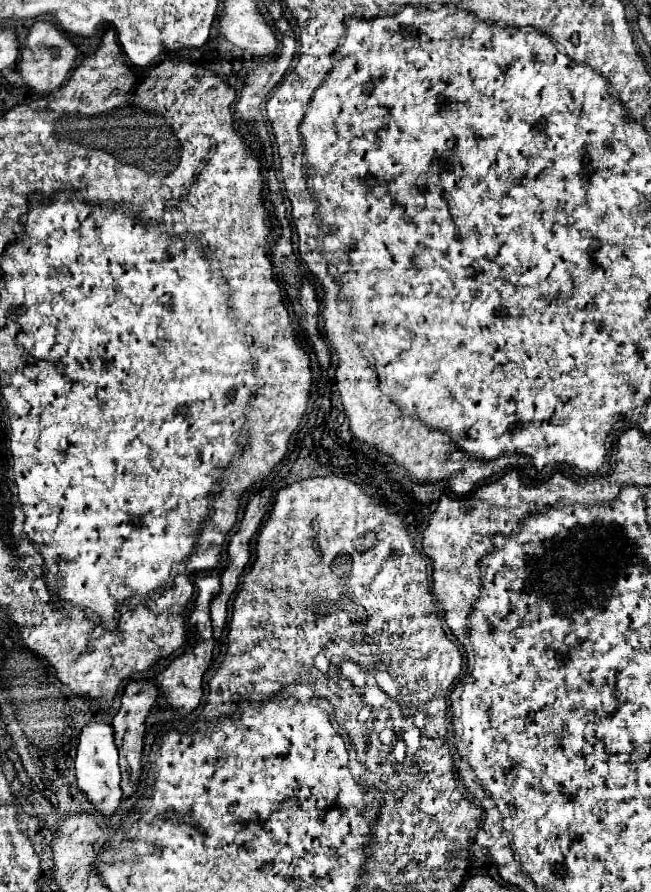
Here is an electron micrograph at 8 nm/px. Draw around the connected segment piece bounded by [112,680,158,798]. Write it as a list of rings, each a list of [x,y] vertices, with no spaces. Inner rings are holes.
[[[152,680],[130,682],[122,694],[122,706],[112,720],[112,726],[116,732],[116,746],[120,752],[120,772],[122,772],[124,798],[128,798],[136,790],[136,784],[138,784],[138,778],[142,772],[140,770],[140,756],[142,756],[142,742],[144,742],[144,724],[146,724],[146,716],[152,708],[156,696],[158,696],[158,686]]]

